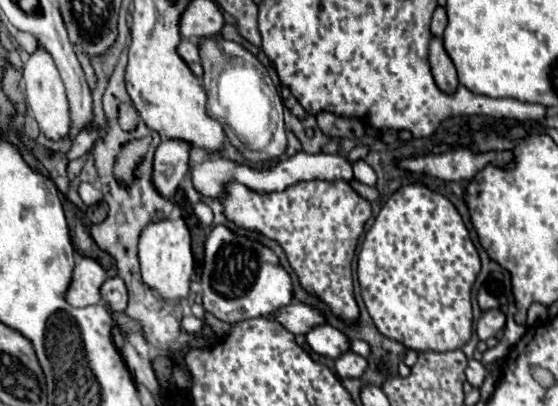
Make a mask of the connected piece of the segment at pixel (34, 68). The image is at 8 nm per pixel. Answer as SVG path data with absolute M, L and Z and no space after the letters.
M38 47L38 51L34 55L30 55L30 59L26 61L26 65L22 69L22 77L24 77L28 107L34 115L34 119L38 121L40 131L52 141L62 141L64 137L68 137L70 127L72 127L72 119L70 119L70 109L68 109L64 83L60 79L60 73L58 73L52 57L42 47Z

